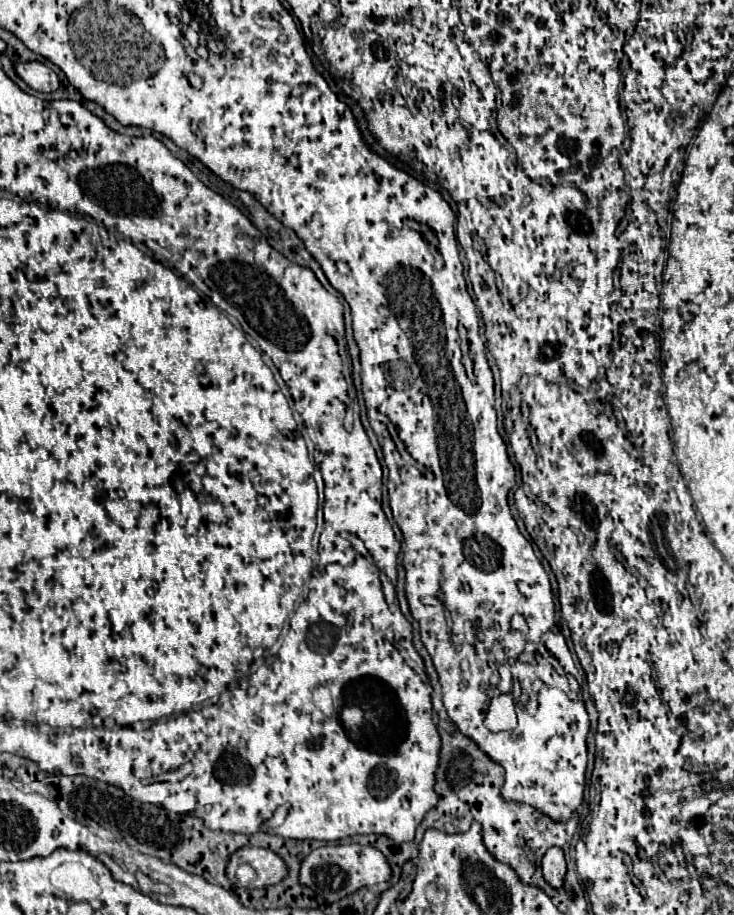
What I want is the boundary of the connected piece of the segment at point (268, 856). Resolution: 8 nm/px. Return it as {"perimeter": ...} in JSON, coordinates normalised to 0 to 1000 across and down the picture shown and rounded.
{"perimeter":[[[332,925],[332,927],[324,927],[313,938],[311,938],[311,944],[308,944],[308,957],[311,962],[324,968],[324,962],[319,957],[322,949],[327,944],[338,942],[351,960],[341,966],[341,970],[360,970],[360,968],[371,968],[371,966],[379,966],[381,962],[390,960],[392,955],[392,949],[390,944],[384,942],[384,938],[379,933],[373,933],[371,929],[362,929],[362,927],[346,927],[346,925]]]}

